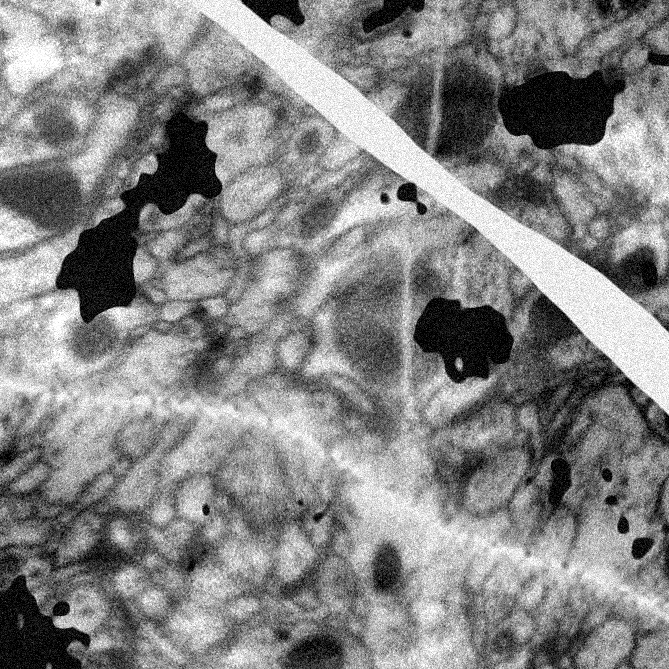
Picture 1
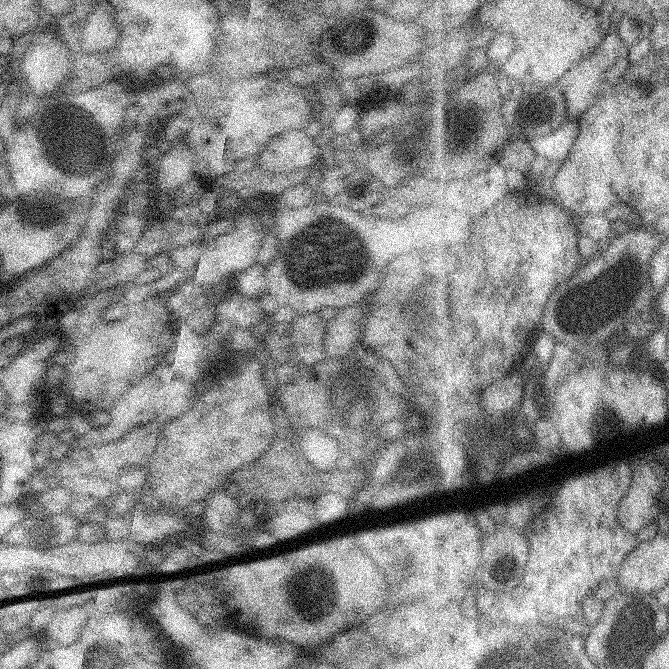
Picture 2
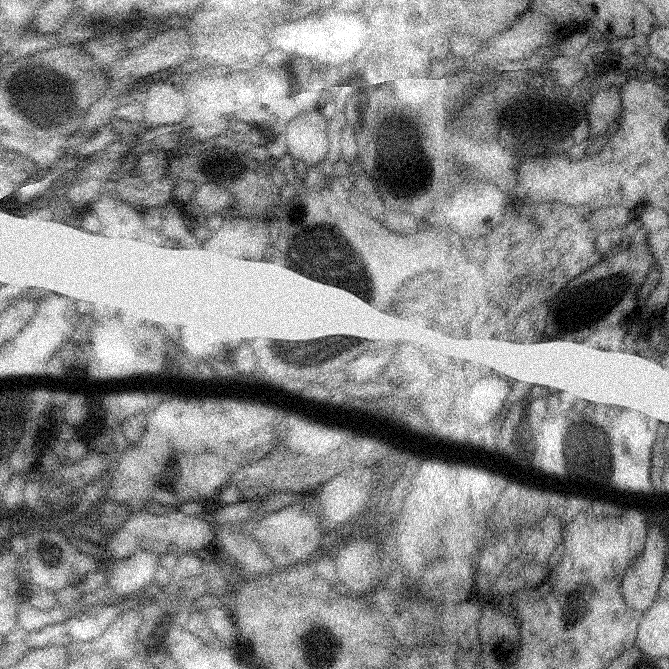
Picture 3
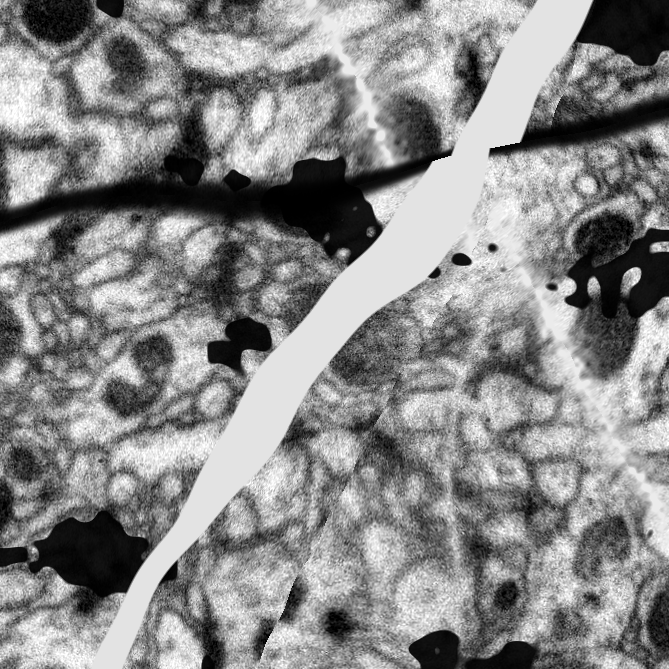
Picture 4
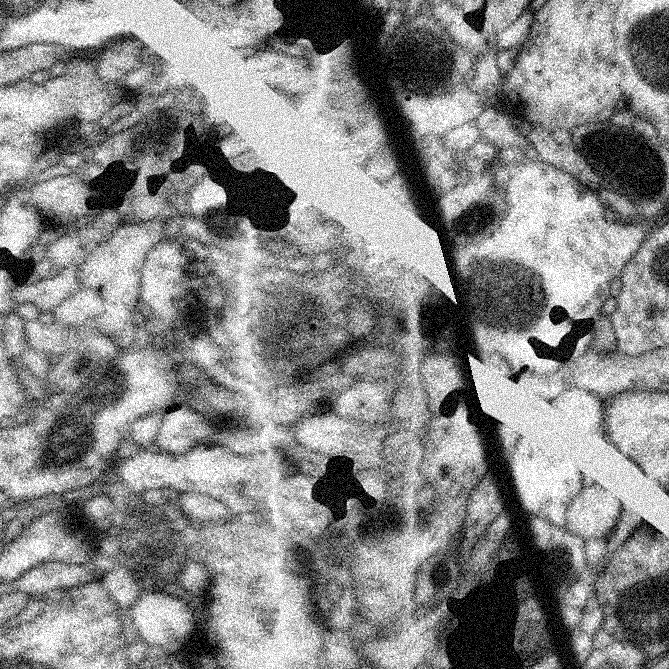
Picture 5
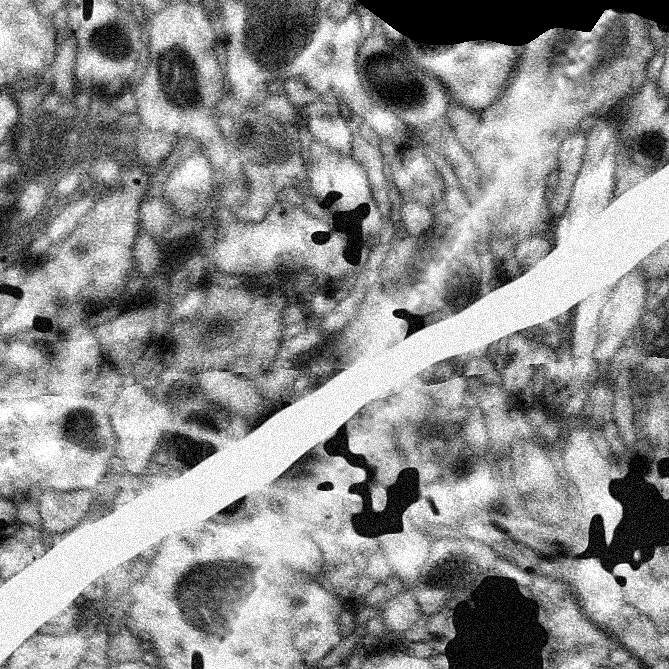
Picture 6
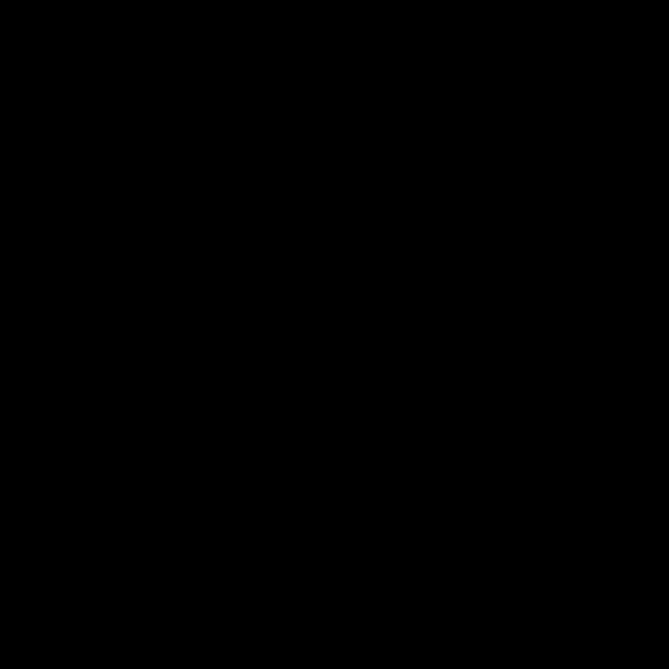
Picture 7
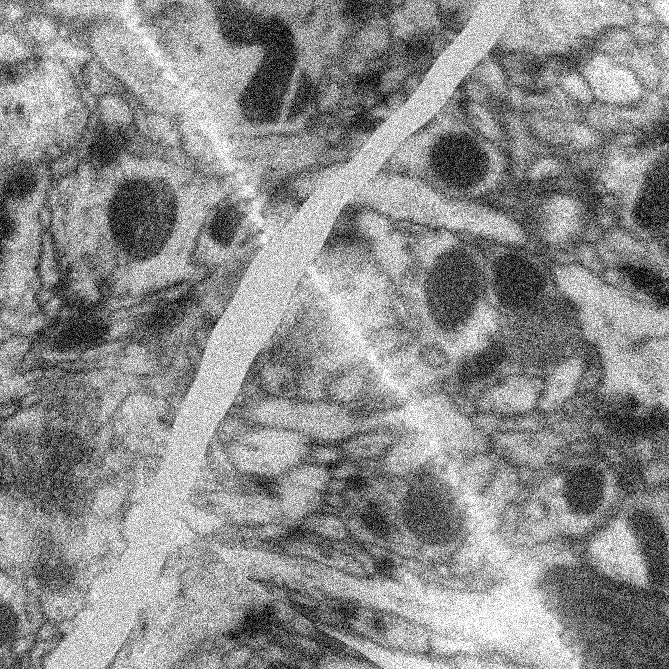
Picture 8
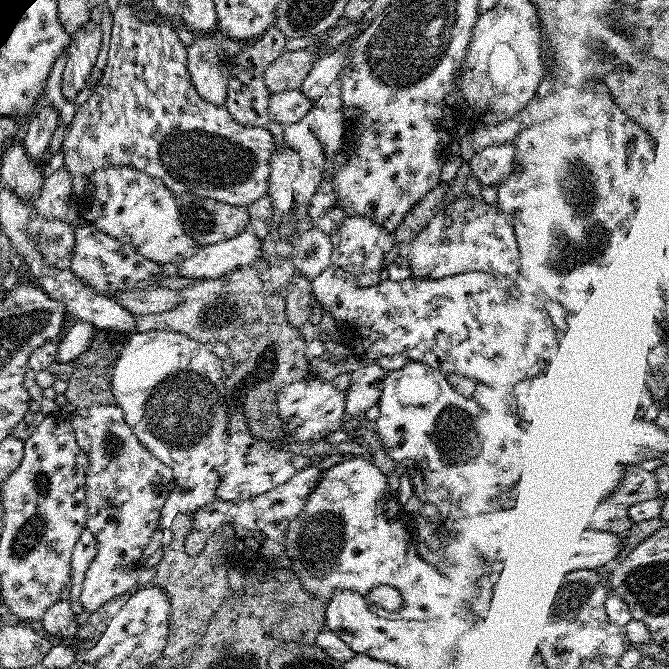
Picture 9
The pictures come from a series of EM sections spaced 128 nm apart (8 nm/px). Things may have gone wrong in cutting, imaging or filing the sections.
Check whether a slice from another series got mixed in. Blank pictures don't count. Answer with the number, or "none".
9

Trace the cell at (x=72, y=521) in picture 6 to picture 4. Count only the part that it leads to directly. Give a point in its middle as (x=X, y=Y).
(x=557, y=482)

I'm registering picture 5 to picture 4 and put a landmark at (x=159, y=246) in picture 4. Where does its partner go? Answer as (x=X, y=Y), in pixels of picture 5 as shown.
(x=123, y=265)

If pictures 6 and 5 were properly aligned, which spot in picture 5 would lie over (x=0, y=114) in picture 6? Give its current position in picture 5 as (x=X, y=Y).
(x=142, y=611)

